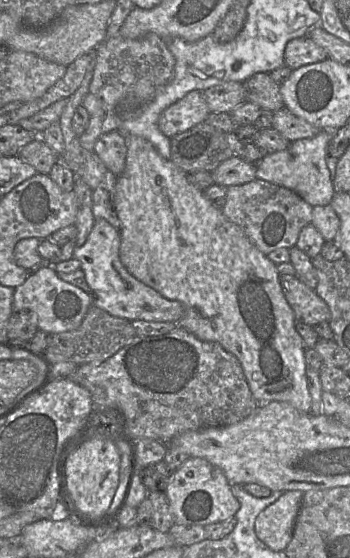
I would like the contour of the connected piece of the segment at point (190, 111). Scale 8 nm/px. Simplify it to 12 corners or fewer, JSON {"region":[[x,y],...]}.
{"region":[[193,90],[160,114],[158,128],[172,138],[209,113]]}

